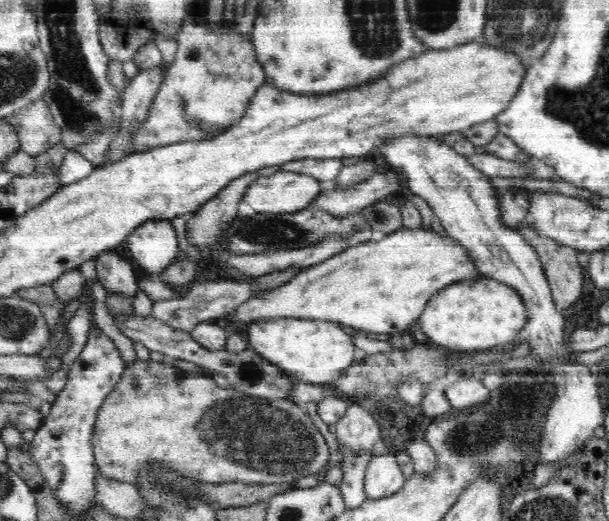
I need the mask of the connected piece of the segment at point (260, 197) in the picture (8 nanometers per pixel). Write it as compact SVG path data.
M283 169L257 178L244 191L241 202L257 212L271 213L303 210L323 192L317 178Z

